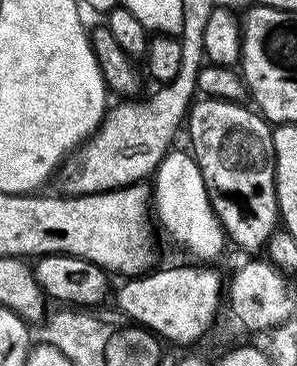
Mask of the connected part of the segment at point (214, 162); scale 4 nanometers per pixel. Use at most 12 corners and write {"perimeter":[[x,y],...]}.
{"perimeter":[[192,102],[186,131],[214,215],[248,255],[277,232],[273,126]]}

